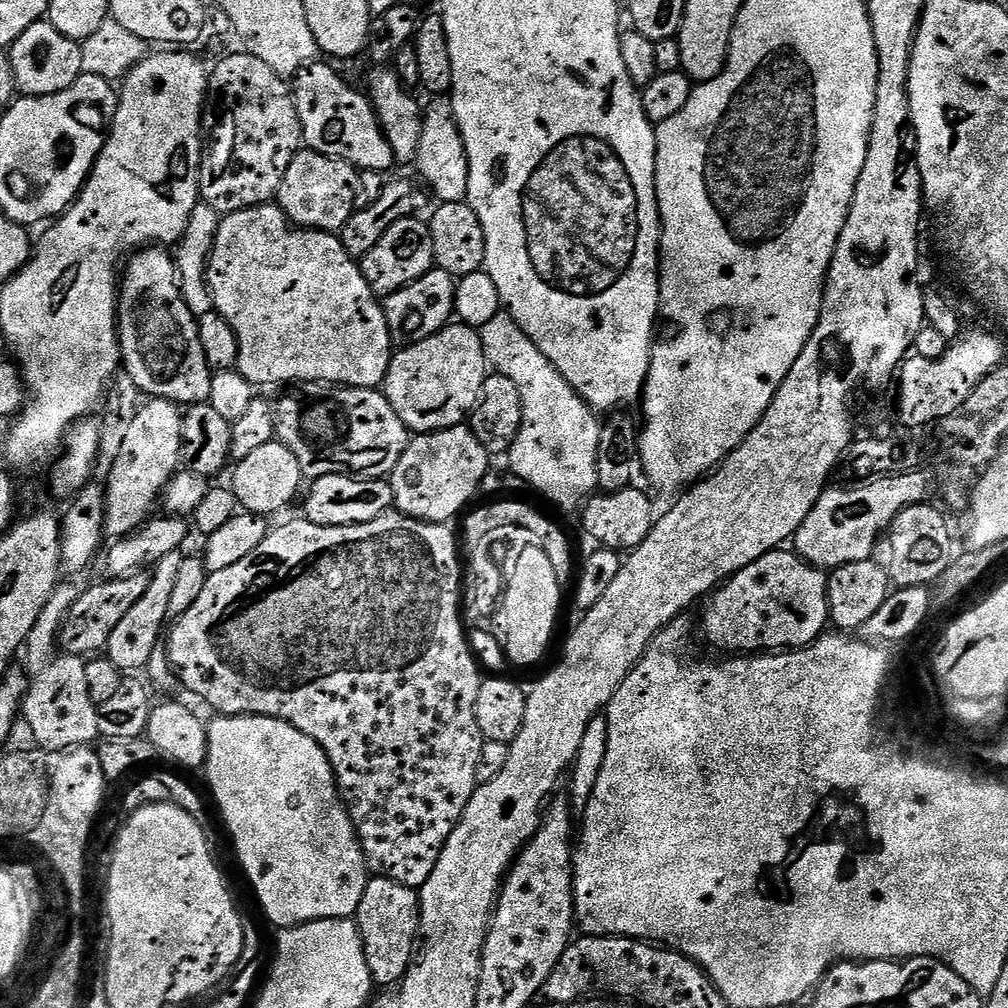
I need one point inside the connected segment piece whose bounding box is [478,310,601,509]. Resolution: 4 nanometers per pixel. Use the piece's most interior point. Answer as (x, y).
(556, 453)

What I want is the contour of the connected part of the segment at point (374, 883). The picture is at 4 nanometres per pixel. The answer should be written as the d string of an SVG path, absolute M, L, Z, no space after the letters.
M372 876L366 886L366 894L362 894L362 902L358 906L355 917L356 925L360 927L360 937L364 943L366 966L370 966L370 974L377 985L399 985L412 965L413 955L418 947L420 931L420 897L417 889L407 888L385 876Z

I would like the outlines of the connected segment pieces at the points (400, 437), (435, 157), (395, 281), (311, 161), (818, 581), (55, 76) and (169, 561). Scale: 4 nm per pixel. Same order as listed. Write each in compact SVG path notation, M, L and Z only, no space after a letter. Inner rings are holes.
M304 382L293 387L274 404L274 436L281 444L294 450L298 466L309 481L330 474L356 476L359 480L383 480L391 477L402 454L408 449L410 429L390 406L383 391L374 388L346 388L323 382Z
M433 97L430 102L429 105L425 105L422 112L424 118L422 137L414 162L419 172L432 186L439 203L463 203L468 197L469 190L469 162L465 140L462 138L460 126L454 116L451 99Z
M405 218L394 222L382 238L378 238L378 243L374 245L374 250L359 257L358 263L370 290L377 298L386 298L422 278L431 272L436 259L434 258L434 238L431 227L424 224L420 218Z
M301 150L296 153L282 178L278 193L280 209L293 225L301 229L339 233L353 212L357 211L356 187L360 184L360 176L358 169L345 160L321 152Z
M788 550L762 554L758 562L750 562L750 566L729 576L707 601L709 604L704 612L704 636L714 647L728 652L724 654L772 654L777 650L806 648L825 635L827 628L824 627L829 627L830 624L828 572L815 568L795 551L784 551Z
M32 24L10 45L12 73L17 89L26 96L49 96L66 90L82 74L82 50L77 41L66 38L54 25Z
M171 552L166 554L166 558L159 560L151 569L146 594L142 594L142 598L134 602L126 618L122 618L122 622L118 622L118 627L114 629L114 634L110 634L106 656L121 673L136 674L139 673L136 672L139 668L140 671L147 669L150 654L154 654L165 633L166 628L163 626L169 619L170 597L174 590L174 582L178 582L178 566L182 566L183 561L184 556L180 552Z

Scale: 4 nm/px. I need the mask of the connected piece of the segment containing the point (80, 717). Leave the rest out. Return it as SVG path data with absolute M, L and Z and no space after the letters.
M89 569L67 575L57 581L56 588L47 598L43 608L31 628L24 643L26 668L29 672L29 688L21 704L21 715L26 720L30 732L41 751L76 747L93 743L99 737L98 706L90 698L86 679L86 662L83 657L59 651L59 632L66 614L78 602L82 594L91 588L92 578Z

